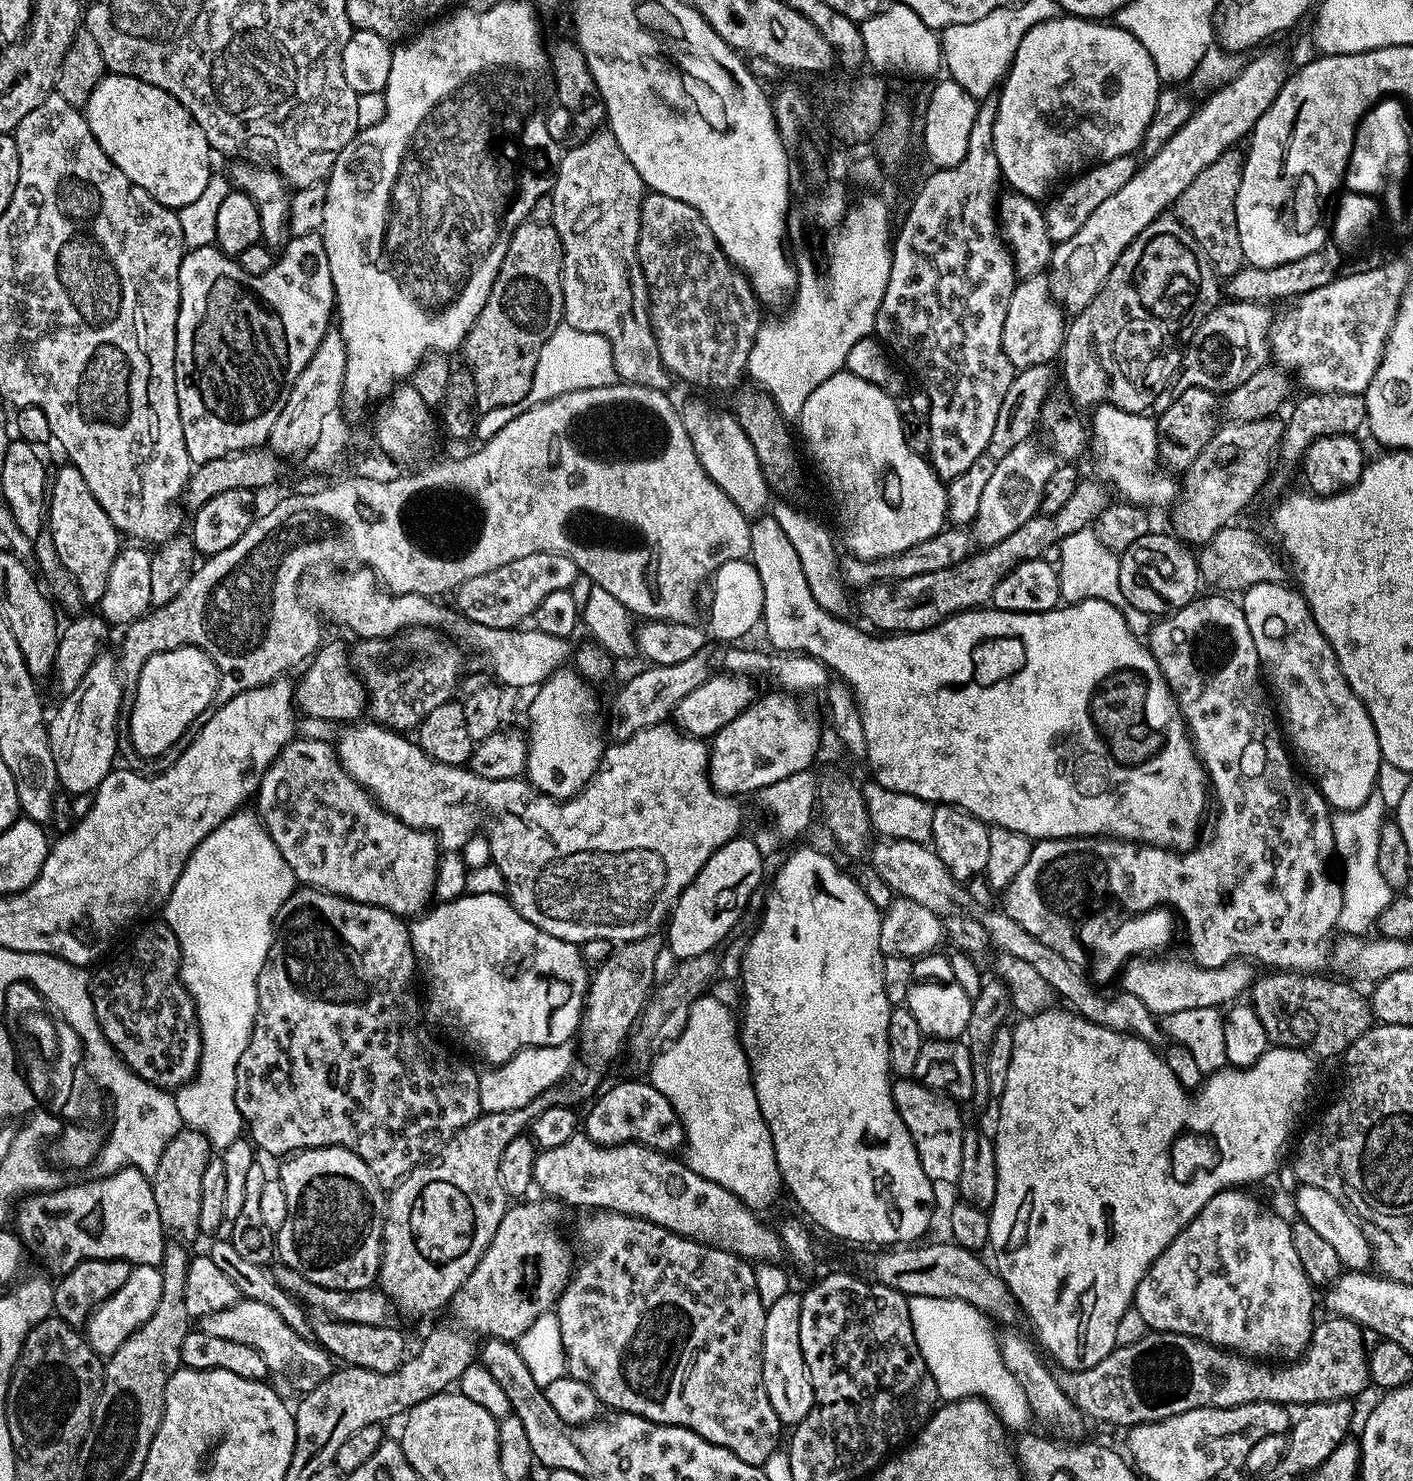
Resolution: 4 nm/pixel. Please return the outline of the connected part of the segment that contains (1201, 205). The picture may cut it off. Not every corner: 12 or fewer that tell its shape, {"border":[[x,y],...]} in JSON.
{"border":[[1227,148],[1174,215],[1217,277],[1245,267],[1236,199],[1245,153]]}

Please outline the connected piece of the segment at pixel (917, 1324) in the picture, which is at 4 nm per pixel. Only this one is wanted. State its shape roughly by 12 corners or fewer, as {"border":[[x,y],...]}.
{"border":[[909,1297],[915,1341],[943,1401],[987,1400],[1031,1427],[1024,1390],[984,1313]]}

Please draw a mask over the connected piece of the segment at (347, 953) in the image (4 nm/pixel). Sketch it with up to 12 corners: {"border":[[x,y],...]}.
{"border":[[297,887],[236,1101],[391,1190],[481,1115],[409,925]]}

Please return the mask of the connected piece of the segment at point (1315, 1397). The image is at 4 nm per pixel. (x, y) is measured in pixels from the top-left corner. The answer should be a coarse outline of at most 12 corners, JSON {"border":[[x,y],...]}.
{"border":[[1332,1316],[1285,1368],[1177,1332],[1065,1371],[1089,1421],[1149,1424],[1369,1387],[1365,1329]]}

